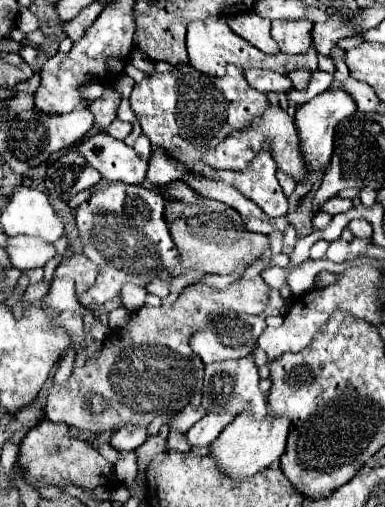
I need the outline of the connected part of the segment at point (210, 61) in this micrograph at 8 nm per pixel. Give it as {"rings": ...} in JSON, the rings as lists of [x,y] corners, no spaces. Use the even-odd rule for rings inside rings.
{"rings":[[[211,16],[209,20],[193,20],[193,22],[187,26],[187,52],[191,54],[191,56],[189,56],[189,62],[191,62],[199,72],[205,72],[205,74],[209,74],[209,76],[223,76],[227,64],[235,64],[237,68],[285,68],[285,72],[291,72],[291,70],[295,70],[295,68],[299,68],[299,66],[311,68],[313,72],[317,70],[317,50],[313,48],[313,44],[309,46],[309,52],[305,52],[305,56],[289,56],[289,54],[267,56],[267,54],[263,54],[261,50],[257,50],[255,46],[251,46],[247,40],[243,40],[241,36],[237,36],[237,34],[227,26],[227,20],[225,20],[223,16]]]}

